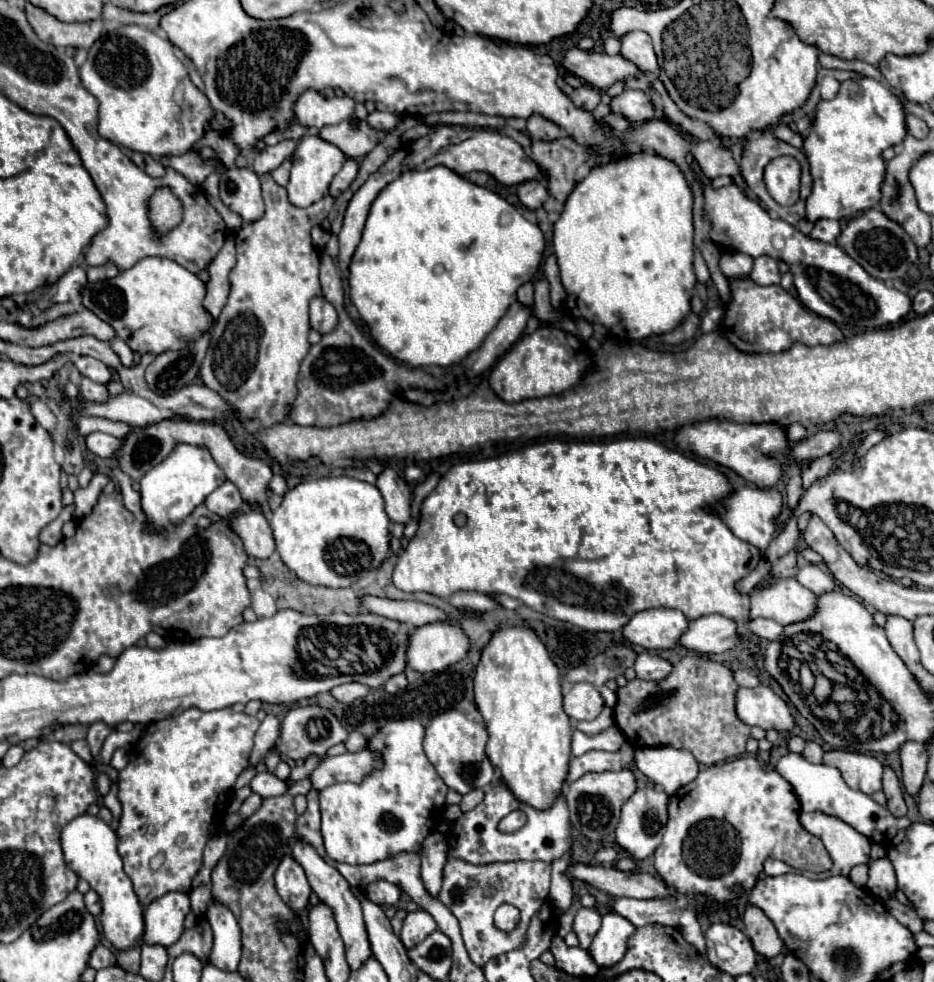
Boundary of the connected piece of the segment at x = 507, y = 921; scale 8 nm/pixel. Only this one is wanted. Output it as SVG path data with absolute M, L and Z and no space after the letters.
M500 905L496 909L496 915L494 915L494 925L500 929L500 931L514 931L516 925L520 921L520 915L518 915L518 909L514 905Z

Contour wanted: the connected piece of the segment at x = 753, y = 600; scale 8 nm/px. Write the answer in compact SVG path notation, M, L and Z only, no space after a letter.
M770 577L768 583L764 583L762 587L754 587L750 593L750 619L768 617L778 621L780 625L790 625L812 617L814 609L816 609L816 595L810 589L802 587L792 577Z

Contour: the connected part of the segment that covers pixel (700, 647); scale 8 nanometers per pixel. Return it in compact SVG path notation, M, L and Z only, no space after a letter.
M706 615L690 621L686 633L678 639L678 645L696 653L724 653L736 643L736 623L720 615Z

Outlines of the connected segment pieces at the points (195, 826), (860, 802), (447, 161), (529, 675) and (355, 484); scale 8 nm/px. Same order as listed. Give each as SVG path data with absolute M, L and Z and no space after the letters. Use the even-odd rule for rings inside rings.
M232 707L210 713L202 713L202 709L186 709L186 713L180 713L178 717L168 717L166 721L154 721L154 725L148 725L136 747L130 749L128 765L118 775L118 799L122 803L122 815L116 833L124 871L132 879L134 891L144 907L164 893L180 891L189 893L191 910L195 916L206 912L212 900L211 889L206 885L192 889L192 879L202 865L204 845L222 827L226 799L236 777L248 767L258 725L260 721L256 717L248 713L236 713Z
M786 753L776 763L776 771L786 781L792 783L802 811L824 811L828 815L840 817L842 821L852 825L858 833L866 835L872 843L888 845L892 841L894 833L898 833L900 829L906 829L910 825L908 817L894 817L886 807L878 805L870 795L850 789L844 783L844 779L842 779L842 775L840 775L840 771L836 767L830 767L830 765L824 765L824 763L818 763L818 765L810 763L800 753ZM874 831L876 831L876 837L872 837Z
M446 125L440 127L440 133L434 131L430 137L416 141L416 169L430 169L436 165L446 165L458 175L466 175L470 171L486 171L502 185L518 185L522 181L542 177L538 165L526 157L524 149L516 141L494 129L468 129Z
M510 627L510 629L500 629L498 633L492 635L476 667L474 693L476 693L476 707L482 713L490 735L486 745L486 755L490 757L490 763L496 769L500 769L504 785L514 793L514 797L518 797L518 801L534 805L534 809L550 809L550 805L554 805L554 797L560 797L566 785L568 765L572 759L570 753L572 723L562 709L558 667L554 665L544 643L536 637L532 629Z
M346 475L306 479L300 485L286 491L280 507L274 511L274 517L270 519L270 527L276 539L276 551L280 553L284 565L310 585L350 587L368 571L378 569L390 549L388 545L390 519L384 511L382 493L378 491L376 485Z

